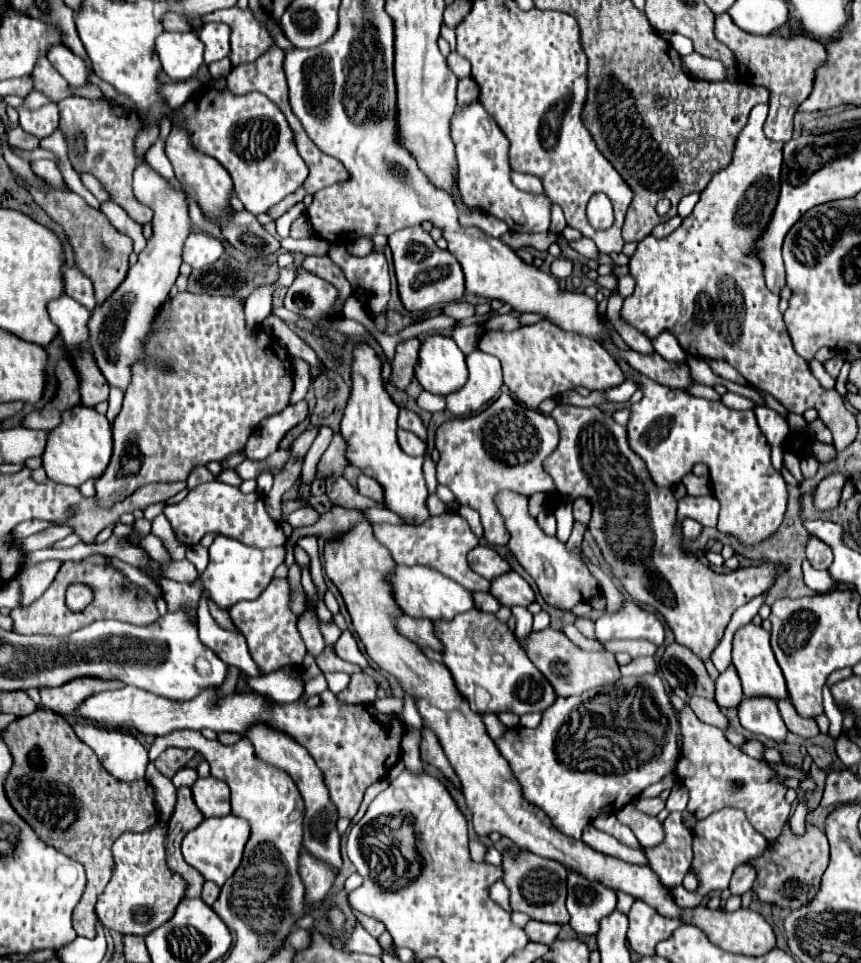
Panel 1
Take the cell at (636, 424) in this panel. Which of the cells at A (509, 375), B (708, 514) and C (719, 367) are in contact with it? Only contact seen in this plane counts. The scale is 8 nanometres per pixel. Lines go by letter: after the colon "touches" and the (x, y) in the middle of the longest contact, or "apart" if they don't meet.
A: touches (619, 367)
B: touches (719, 508)
C: apart

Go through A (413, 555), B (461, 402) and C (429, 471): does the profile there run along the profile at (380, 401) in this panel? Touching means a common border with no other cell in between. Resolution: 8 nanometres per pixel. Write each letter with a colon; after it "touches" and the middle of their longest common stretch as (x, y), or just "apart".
A: touches (417, 524)
B: apart
C: touches (423, 475)

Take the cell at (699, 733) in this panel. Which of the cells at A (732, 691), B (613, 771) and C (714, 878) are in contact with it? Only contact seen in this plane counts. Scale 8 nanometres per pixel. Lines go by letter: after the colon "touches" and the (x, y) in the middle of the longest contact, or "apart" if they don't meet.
A: apart
B: touches (676, 762)
C: touches (746, 818)

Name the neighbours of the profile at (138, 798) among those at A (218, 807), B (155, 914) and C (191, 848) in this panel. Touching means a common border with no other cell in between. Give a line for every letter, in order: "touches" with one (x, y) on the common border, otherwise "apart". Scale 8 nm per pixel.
A: apart
B: touches (114, 864)
C: apart

